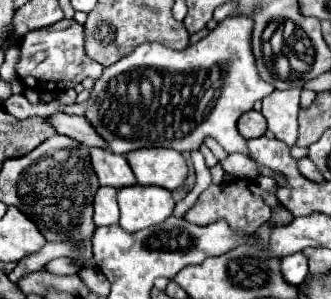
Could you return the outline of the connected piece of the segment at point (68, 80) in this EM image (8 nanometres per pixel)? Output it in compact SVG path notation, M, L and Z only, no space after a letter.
M60 20L50 28L28 32L20 40L20 62L16 66L16 72L28 88L40 90L40 92L62 92L68 88L74 88L84 78L100 78L104 66L90 60L84 52L84 26L76 20Z

